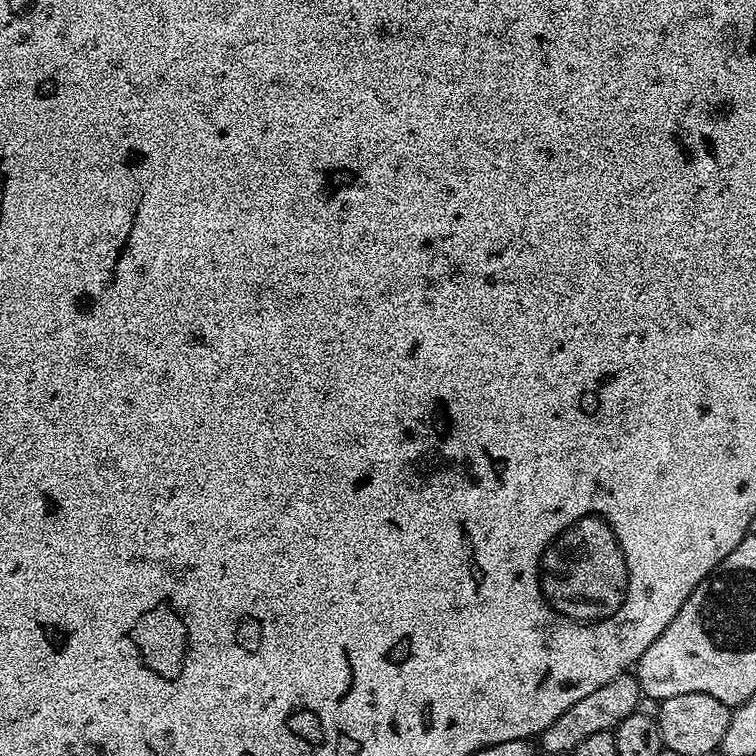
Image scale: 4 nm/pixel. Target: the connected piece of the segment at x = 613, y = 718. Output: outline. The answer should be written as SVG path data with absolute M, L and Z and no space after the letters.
M625 674L606 682L606 686L598 686L594 694L586 694L579 702L574 702L566 714L562 714L551 724L546 726L546 730L541 732L538 737L538 743L548 752L564 752L571 754L578 746L578 742L586 742L590 734L599 732L611 732L630 714L634 714L641 707L642 693L640 690L640 681L635 675Z

